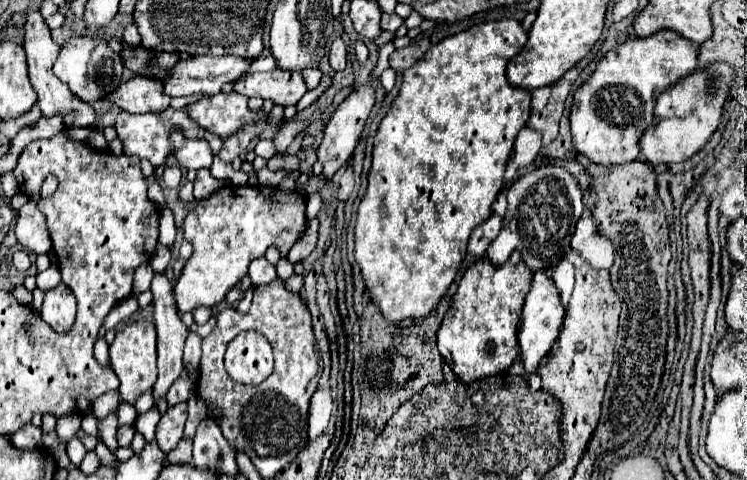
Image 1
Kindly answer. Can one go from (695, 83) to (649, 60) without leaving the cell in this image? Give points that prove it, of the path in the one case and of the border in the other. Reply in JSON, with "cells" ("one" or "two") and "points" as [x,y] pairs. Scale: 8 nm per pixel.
{"cells":"two","points":[[652,123],[654,122],[654,108],[656,107],[658,96],[662,92],[669,90],[672,86],[675,86],[682,78],[693,74],[699,69]]}

